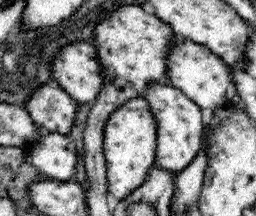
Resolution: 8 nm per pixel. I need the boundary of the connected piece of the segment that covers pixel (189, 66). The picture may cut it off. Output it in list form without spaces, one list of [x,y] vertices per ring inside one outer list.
[[[181,38],[176,40],[178,43],[167,59],[168,83],[182,90],[182,93],[201,109],[214,111],[222,104],[226,104],[229,101],[230,87],[232,86],[231,73],[226,62],[202,45]]]

